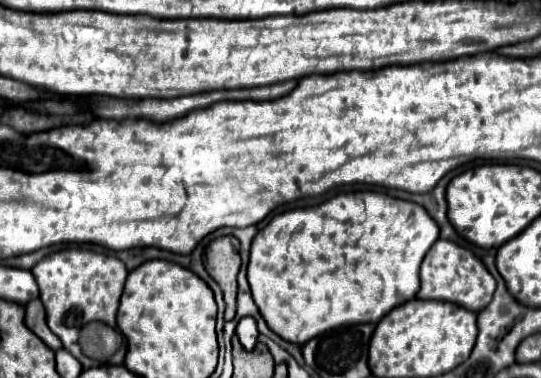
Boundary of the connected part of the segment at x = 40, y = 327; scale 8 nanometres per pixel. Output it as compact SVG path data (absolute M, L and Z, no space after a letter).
M32 299L26 305L26 327L30 327L30 331L34 331L52 351L58 351L62 347L62 341L50 331L46 323L46 311L40 299Z

